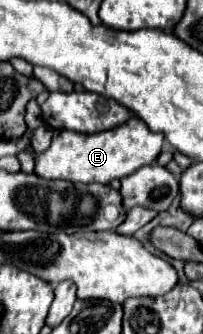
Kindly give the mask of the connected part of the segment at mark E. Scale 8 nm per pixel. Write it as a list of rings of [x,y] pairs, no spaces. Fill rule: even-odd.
[[[130,117],[126,123],[102,131],[102,133],[74,133],[56,131],[52,145],[42,155],[36,155],[34,173],[44,179],[66,179],[74,183],[102,183],[108,185],[112,179],[122,179],[138,167],[152,165],[164,145],[164,135],[154,133],[140,117]]]

